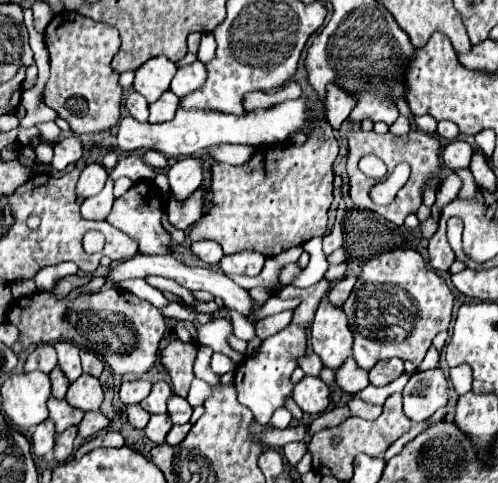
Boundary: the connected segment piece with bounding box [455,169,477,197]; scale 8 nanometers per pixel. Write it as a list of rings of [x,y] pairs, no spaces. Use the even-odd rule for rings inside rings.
[[[463,169],[463,171],[455,171],[455,173],[463,179],[463,189],[461,189],[459,197],[473,197],[475,191],[477,191],[477,185],[475,185],[475,181],[473,181],[471,171],[469,171],[469,169]]]

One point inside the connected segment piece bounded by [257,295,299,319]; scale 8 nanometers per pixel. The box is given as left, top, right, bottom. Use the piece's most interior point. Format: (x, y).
(275, 305)

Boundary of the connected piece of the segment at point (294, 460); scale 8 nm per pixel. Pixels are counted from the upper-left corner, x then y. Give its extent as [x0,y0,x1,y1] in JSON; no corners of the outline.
[283,441,307,465]

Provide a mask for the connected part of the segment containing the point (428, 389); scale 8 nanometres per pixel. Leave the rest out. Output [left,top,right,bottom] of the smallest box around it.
[403,367,449,421]

